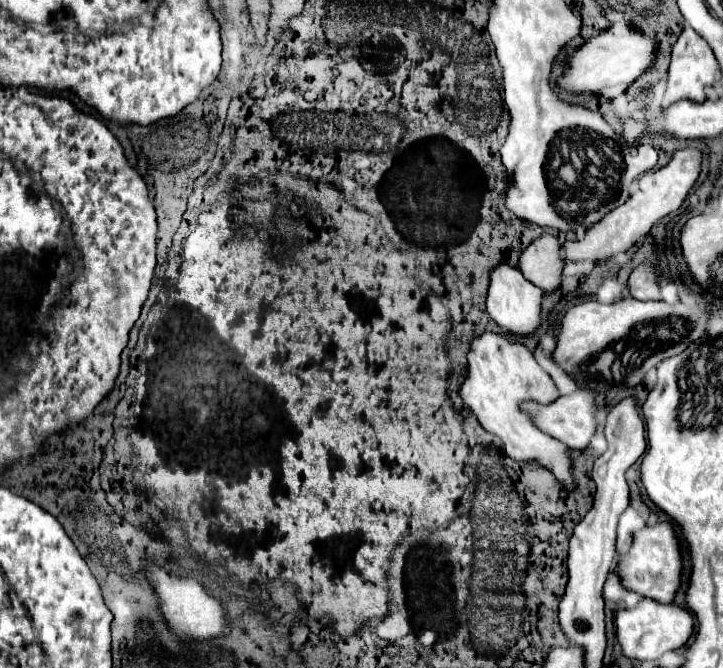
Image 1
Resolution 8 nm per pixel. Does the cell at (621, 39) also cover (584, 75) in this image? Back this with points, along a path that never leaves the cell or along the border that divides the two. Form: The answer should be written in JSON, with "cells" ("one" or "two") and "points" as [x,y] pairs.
{"cells":"one","points":[[603,76]]}

